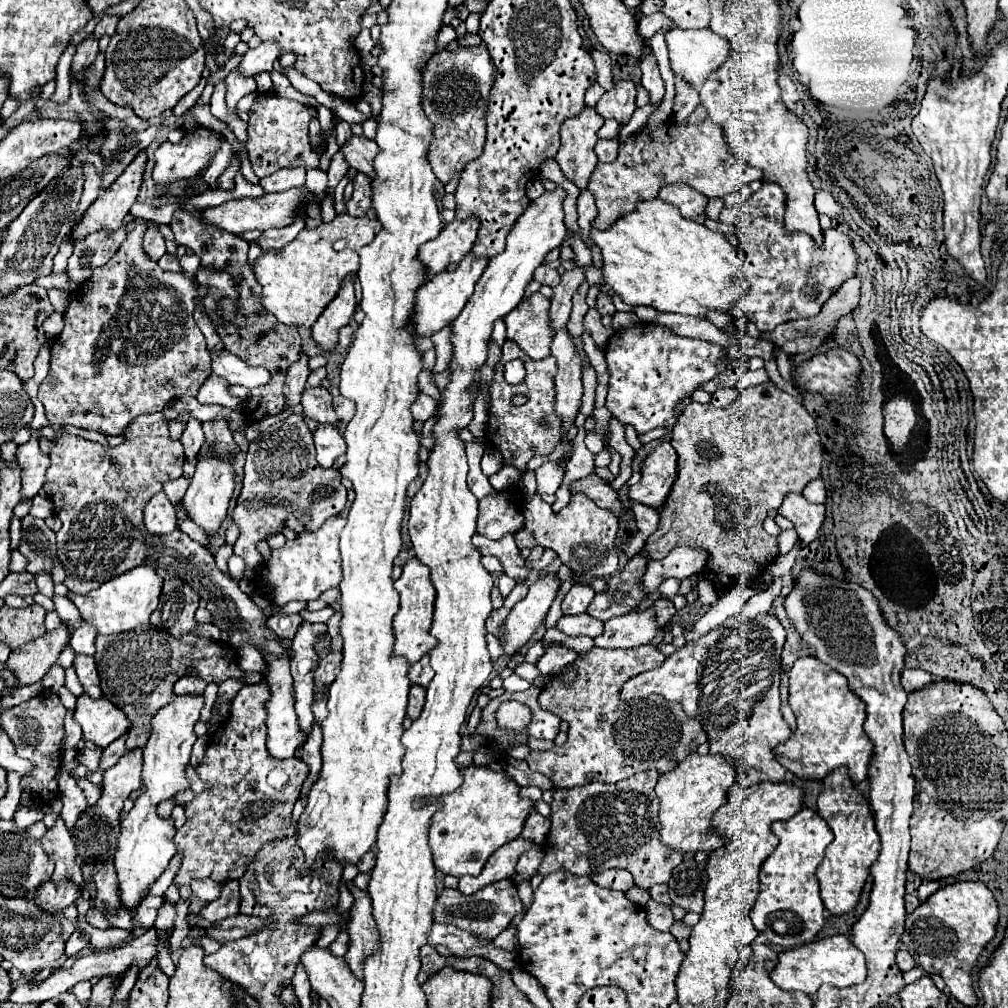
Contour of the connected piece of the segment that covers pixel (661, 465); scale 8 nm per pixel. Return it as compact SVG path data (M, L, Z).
M660 444L642 464L642 480L630 486L634 502L660 510L678 478L678 454L670 444Z

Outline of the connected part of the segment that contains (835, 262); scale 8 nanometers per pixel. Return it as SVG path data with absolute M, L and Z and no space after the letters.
M762 182L762 188L736 208L736 232L746 254L742 278L750 282L750 294L734 312L750 316L750 322L762 330L774 330L778 324L818 314L824 302L856 274L858 266L850 238L836 228L822 232L822 244L804 232L788 234L784 228L784 206L786 192L774 182Z

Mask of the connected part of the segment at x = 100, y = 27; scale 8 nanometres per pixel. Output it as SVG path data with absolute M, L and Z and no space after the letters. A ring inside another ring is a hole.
M104 14L102 18L100 18L100 22L96 24L96 30L94 30L94 38L102 38L104 34L108 34L108 36L112 36L114 34L114 30L116 30L116 24L118 24L118 20L120 20L120 16L112 16L112 14Z

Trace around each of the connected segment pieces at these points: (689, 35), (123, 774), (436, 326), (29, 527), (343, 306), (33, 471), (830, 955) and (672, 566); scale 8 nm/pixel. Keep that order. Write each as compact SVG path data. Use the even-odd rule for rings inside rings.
M674 28L674 30L666 32L666 44L668 44L670 66L672 66L674 74L696 88L706 82L706 76L710 76L710 72L714 72L714 68L718 68L726 62L726 56L730 50L728 40L724 40L724 36L714 34L710 28L698 28L698 30Z
M134 748L130 752L126 752L116 766L112 766L110 770L104 772L104 784L102 784L102 796L98 800L96 806L90 806L82 818L76 824L76 832L72 836L74 844L76 844L76 852L78 852L78 862L102 862L106 858L110 858L116 848L118 848L118 832L120 832L120 812L124 806L124 800L130 796L132 790L142 786L142 748Z
M472 252L466 254L462 258L462 262L456 266L456 270L448 272L440 272L434 278L428 280L428 284L424 284L418 294L416 294L416 314L414 314L414 336L432 336L438 330L442 330L444 326L448 326L450 322L454 322L458 318L458 314L462 312L462 308L466 306L466 300L474 294L474 286L478 282L478 276L482 276L486 264L488 264L488 256L474 256Z
M32 516L32 522L22 522L22 540L18 550L28 558L28 572L50 572L52 558L56 556L56 536L44 520Z
M346 278L342 284L342 292L326 306L322 316L312 326L312 338L318 348L324 352L332 352L338 346L338 330L344 328L352 314L356 312L356 298L354 298L354 280Z
M30 428L30 440L16 450L18 466L22 470L22 496L32 498L44 486L44 472L50 466L50 458L40 450L38 430Z
M830 936L830 938L802 944L798 948L784 950L778 956L778 964L772 970L770 978L782 990L788 990L788 992L804 990L806 996L814 996L822 984L846 988L846 986L864 982L866 980L866 962L864 962L864 956L860 956L858 948L854 948L854 944L850 942L848 936Z
M678 546L672 548L670 554L664 560L650 560L648 570L644 574L642 586L646 588L648 594L658 590L658 584L666 578L690 578L698 572L702 572L706 564L708 552L704 548L694 548L694 546Z

